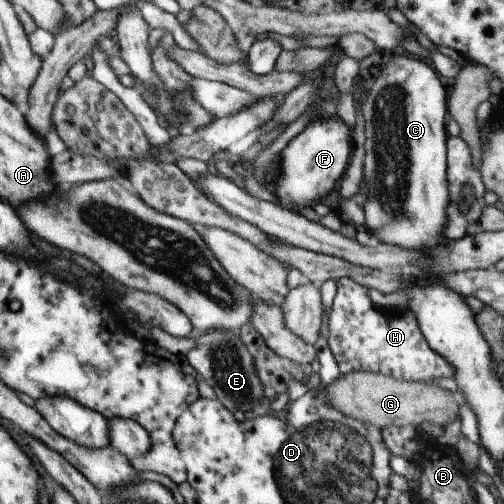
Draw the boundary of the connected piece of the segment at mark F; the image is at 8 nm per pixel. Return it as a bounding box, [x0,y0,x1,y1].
[274,114,352,212]

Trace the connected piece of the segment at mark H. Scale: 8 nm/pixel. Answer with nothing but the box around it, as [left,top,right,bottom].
[329,278,455,382]

